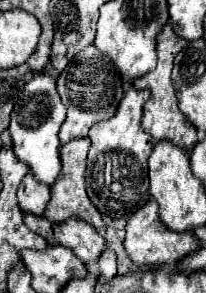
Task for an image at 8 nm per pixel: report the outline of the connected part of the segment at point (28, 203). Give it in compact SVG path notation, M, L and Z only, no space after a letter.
M28 174L20 188L18 188L18 204L24 214L34 214L34 216L44 216L44 210L50 200L50 188L38 182L32 174Z

